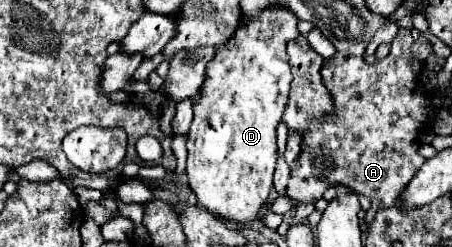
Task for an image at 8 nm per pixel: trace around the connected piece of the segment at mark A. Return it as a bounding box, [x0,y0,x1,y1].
[287,27,429,223]

